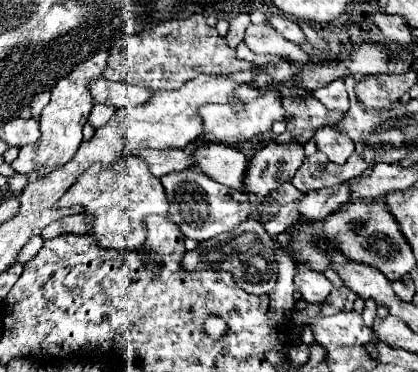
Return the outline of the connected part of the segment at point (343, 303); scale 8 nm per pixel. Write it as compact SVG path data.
M341 286L335 292L333 304L325 304L321 306L323 314L333 314L333 312L341 312L341 310L353 310L353 302L357 298L357 294L353 294L353 290L349 290L347 286Z

